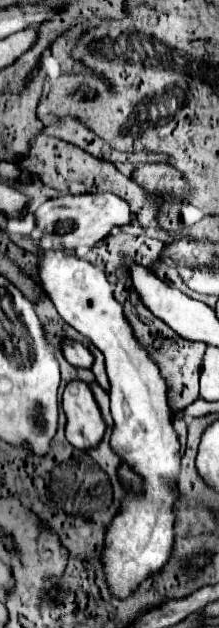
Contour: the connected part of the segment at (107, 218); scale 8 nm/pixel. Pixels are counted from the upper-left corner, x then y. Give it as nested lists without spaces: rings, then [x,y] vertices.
[[[87,193],[87,195],[61,195],[49,199],[35,211],[35,227],[43,237],[49,237],[61,247],[73,251],[77,247],[93,247],[103,237],[107,237],[115,227],[131,223],[131,207],[125,199],[113,193]]]

